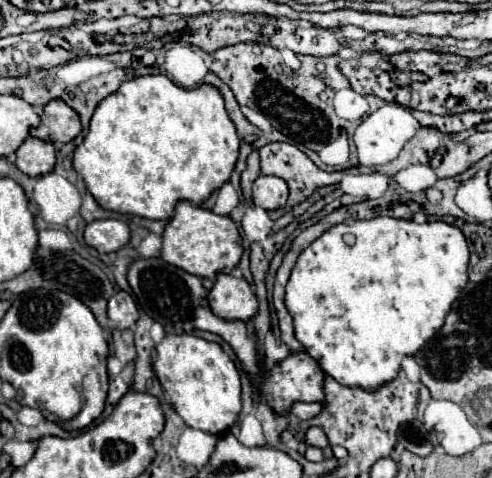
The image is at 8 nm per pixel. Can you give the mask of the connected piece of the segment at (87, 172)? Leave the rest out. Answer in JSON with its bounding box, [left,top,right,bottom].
[74,74,240,220]

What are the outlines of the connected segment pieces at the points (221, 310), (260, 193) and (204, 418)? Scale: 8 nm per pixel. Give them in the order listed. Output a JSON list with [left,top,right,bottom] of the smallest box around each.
[[208,274,258,320],[252,176,288,210],[152,334,242,434]]

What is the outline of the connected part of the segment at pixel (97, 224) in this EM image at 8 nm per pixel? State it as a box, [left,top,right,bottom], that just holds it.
[84,220,130,252]

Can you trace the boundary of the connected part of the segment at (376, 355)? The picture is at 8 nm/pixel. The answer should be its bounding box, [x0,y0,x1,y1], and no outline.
[286,216,470,390]

